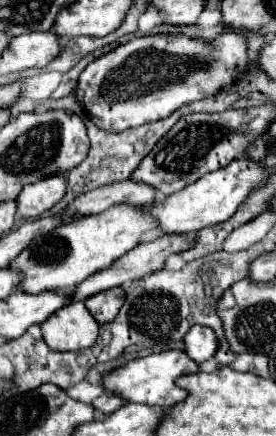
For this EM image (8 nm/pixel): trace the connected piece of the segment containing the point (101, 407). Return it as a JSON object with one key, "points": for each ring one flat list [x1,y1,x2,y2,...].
{"points":[[104,393,102,397,98,397,98,399,94,399,94,403,92,403,100,413,104,413,104,415,110,415,110,413,114,413,116,409,120,409,122,405,124,405,124,399,120,397,120,395,116,395,116,393]]}

